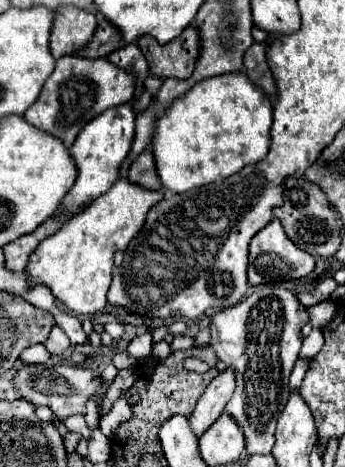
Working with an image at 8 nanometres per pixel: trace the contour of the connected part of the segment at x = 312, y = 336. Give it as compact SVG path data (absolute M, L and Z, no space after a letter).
M313 329L305 339L303 339L303 347L301 347L301 359L313 359L313 355L321 349L321 331L319 329Z

